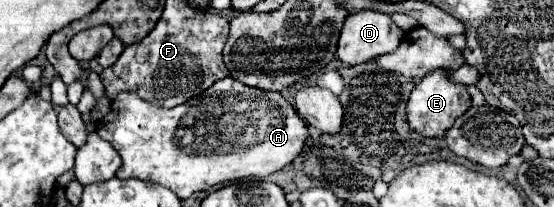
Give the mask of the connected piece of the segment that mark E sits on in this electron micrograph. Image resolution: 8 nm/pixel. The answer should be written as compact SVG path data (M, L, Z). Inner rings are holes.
M436 71L422 77L420 83L414 87L406 107L406 117L408 117L410 129L420 133L422 137L444 137L452 121L464 115L466 109L470 109L470 95L466 91L466 85L452 83L448 79L448 71Z

